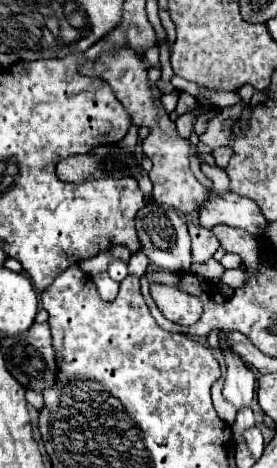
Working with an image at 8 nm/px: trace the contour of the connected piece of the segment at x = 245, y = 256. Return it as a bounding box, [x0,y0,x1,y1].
[214,224,260,272]

